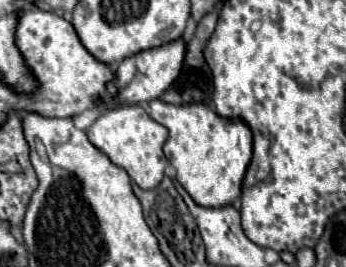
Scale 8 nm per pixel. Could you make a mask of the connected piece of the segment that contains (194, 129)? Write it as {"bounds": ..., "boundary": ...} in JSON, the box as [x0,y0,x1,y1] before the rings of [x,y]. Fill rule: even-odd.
{"bounds":[148,100,252,208],"boundary":[[[152,100],[148,104],[150,104],[152,120],[166,126],[170,132],[170,138],[164,144],[164,154],[166,154],[168,162],[176,168],[176,180],[184,186],[184,190],[192,196],[192,200],[196,204],[202,204],[204,208],[222,208],[222,204],[234,204],[242,194],[242,182],[244,182],[248,164],[252,160],[250,128],[240,120],[226,120],[226,118],[218,116],[214,110],[210,110],[208,104],[174,106],[174,104],[166,104],[162,100]]]}

